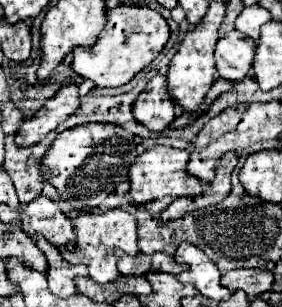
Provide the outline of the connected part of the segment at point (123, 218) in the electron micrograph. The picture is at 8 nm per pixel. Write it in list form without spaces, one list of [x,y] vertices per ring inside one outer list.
[[[110,208],[106,212],[80,212],[80,216],[76,216],[72,222],[74,222],[74,230],[76,230],[76,248],[74,250],[60,248],[60,250],[68,262],[86,264],[90,268],[90,278],[100,284],[112,282],[120,276],[120,272],[116,268],[114,248],[120,248],[126,254],[138,254],[136,224],[132,224],[134,216],[122,208]]]

